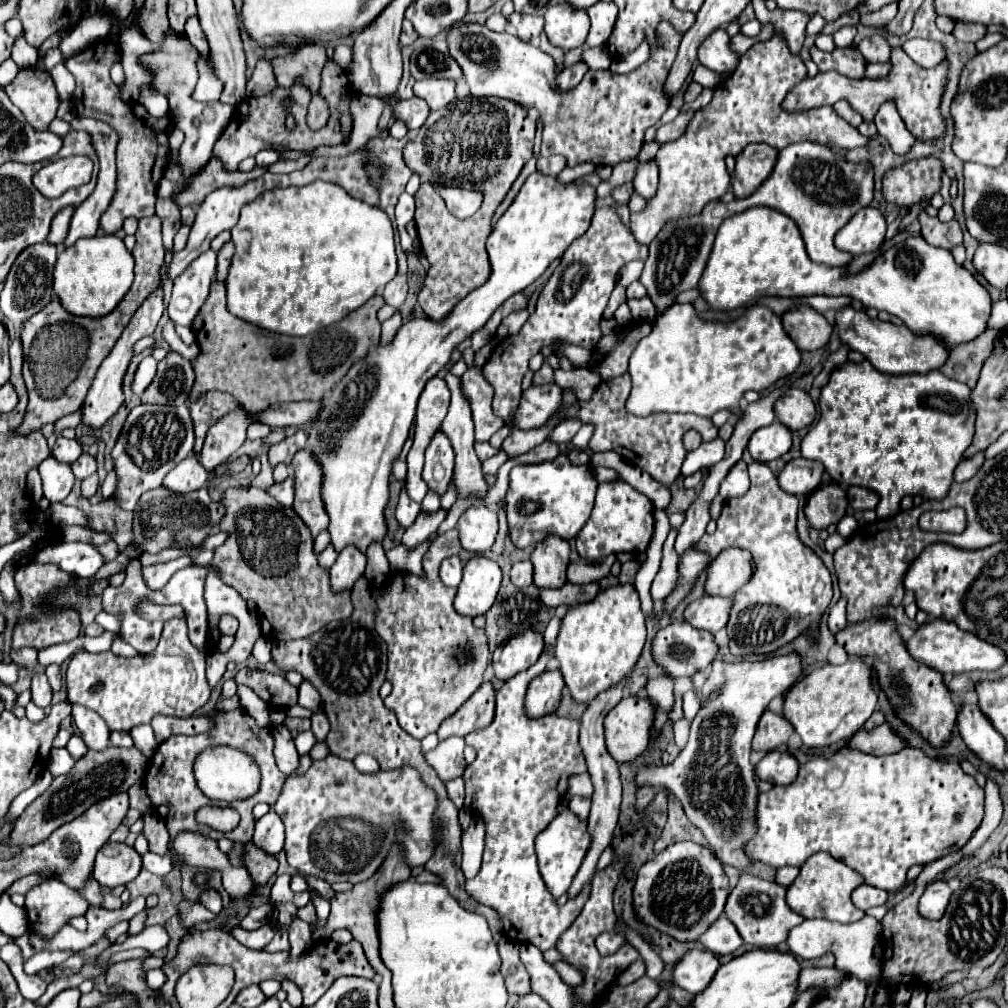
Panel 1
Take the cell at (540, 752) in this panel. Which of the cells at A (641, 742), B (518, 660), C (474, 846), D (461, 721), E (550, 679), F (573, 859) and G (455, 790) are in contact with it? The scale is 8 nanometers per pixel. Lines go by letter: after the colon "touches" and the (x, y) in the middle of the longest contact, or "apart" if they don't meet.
A: apart
B: touches (526, 668)
C: touches (483, 846)
D: touches (490, 722)
E: touches (525, 697)
F: touches (537, 861)
G: touches (463, 790)

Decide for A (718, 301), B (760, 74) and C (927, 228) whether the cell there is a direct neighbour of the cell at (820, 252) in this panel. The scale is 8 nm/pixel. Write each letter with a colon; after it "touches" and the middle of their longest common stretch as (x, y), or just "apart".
A: touches (796, 227)
B: touches (804, 140)
C: apart

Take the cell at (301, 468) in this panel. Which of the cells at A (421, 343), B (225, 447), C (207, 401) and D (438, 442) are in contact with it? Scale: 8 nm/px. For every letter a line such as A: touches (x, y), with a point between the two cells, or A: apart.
A: touches (320, 485)
B: apart
C: apart
D: apart

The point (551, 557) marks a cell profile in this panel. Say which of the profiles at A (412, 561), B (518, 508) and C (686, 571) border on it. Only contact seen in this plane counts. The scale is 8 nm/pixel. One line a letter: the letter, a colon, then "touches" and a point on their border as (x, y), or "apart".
A: apart
B: touches (554, 535)
C: apart

